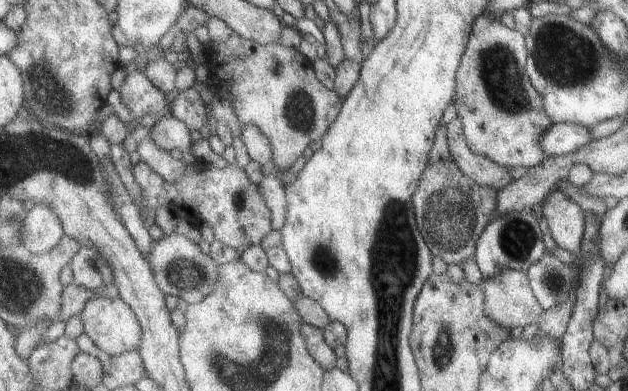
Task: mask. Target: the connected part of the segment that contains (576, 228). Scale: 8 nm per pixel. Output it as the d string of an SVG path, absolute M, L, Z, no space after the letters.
M558 189L545 199L542 210L557 245L578 257L583 248L587 212Z

